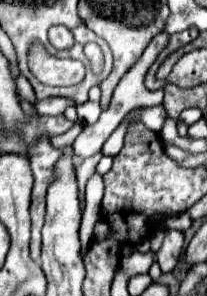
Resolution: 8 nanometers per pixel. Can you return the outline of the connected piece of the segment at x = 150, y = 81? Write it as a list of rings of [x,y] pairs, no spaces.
[[[158,61],[148,69],[148,73],[146,73],[146,87],[150,89],[150,91],[156,91],[156,89],[162,89],[167,84],[166,80],[158,80],[156,79],[156,71],[158,71]]]

